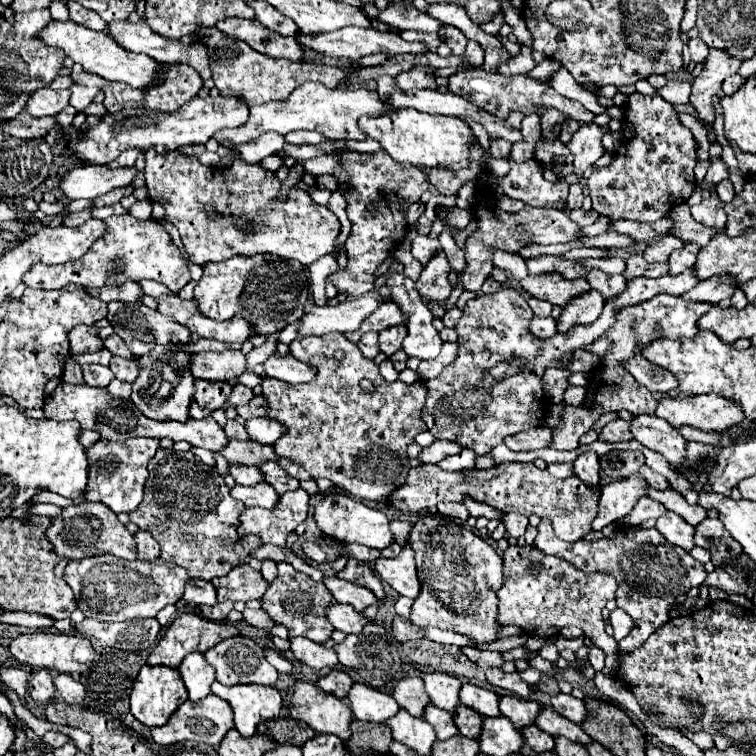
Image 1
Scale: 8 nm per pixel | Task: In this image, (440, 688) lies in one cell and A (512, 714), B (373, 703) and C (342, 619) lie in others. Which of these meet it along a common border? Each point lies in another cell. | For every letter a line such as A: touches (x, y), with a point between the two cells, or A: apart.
A: apart
B: apart
C: apart

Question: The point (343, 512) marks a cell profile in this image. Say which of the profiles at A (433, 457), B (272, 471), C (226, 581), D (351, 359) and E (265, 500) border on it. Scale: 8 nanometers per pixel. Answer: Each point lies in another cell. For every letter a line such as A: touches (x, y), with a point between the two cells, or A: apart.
A: apart
B: apart
C: apart
D: touches (366, 501)
E: apart

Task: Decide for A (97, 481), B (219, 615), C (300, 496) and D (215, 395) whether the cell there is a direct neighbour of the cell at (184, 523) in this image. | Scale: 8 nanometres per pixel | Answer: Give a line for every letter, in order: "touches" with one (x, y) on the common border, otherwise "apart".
A: touches (145, 481)
B: apart
C: touches (248, 535)
D: apart

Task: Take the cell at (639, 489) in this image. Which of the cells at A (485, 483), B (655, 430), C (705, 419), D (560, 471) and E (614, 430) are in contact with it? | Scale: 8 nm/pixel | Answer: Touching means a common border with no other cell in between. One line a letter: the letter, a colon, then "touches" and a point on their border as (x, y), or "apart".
A: touches (596, 511)
B: apart
C: apart
D: apart
E: apart

